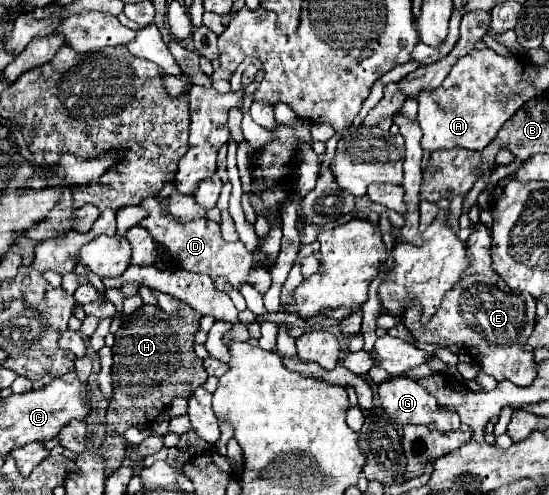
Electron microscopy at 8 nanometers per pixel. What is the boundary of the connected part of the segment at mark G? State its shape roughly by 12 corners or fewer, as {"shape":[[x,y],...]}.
{"shape":[[392,378],[378,386],[392,422],[454,432],[460,416],[440,408],[418,382]]}

